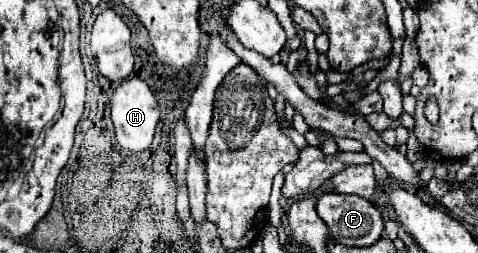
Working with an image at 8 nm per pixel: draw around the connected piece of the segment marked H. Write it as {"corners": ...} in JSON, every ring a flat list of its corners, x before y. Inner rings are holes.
{"corners":[[134,76,134,78,122,80,112,90,108,106,104,106,104,110,108,110,110,116,112,116,112,124,114,124,114,130,116,130,116,142,122,148,126,148,126,150,146,150,146,148,150,148,156,124,160,120,160,110,158,110,158,102,156,102,150,86,142,78]]}

